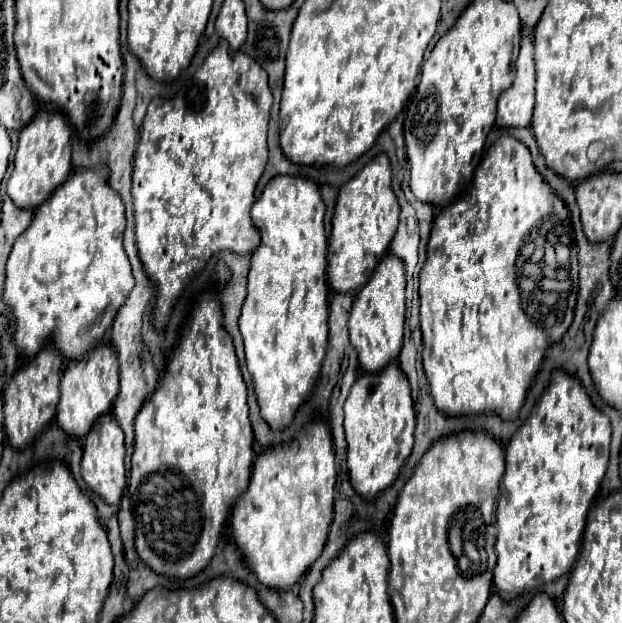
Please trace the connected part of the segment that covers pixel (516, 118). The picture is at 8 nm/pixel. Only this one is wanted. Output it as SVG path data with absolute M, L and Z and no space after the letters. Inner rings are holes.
M521 34L521 50L515 62L515 80L501 94L497 110L497 126L529 126L535 96L533 68L533 36Z

